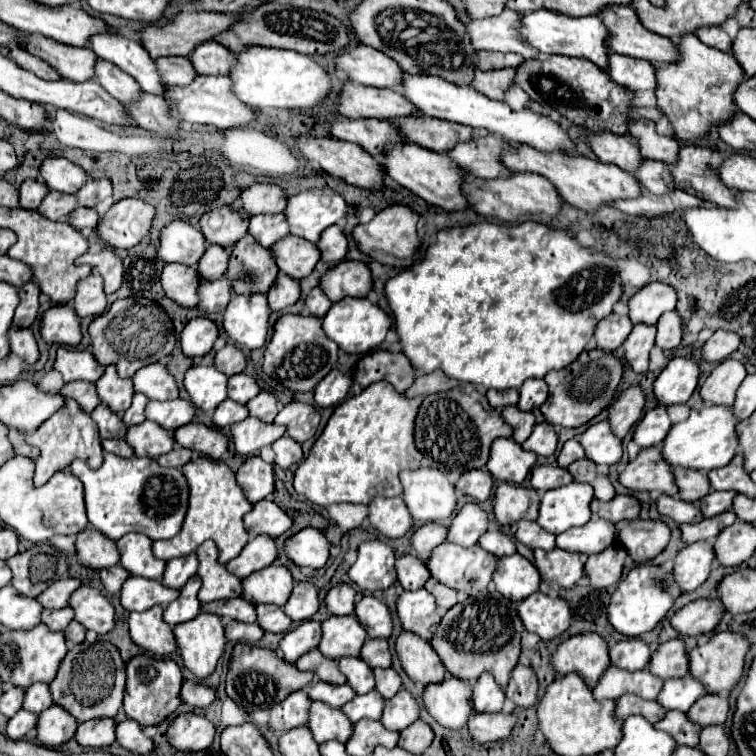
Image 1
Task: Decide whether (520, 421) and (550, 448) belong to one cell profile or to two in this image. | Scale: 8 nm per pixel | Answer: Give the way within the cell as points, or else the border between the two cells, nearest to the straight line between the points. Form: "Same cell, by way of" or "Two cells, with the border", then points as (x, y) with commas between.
Two cells, with the border (522, 445), (532, 435), (534, 426), (537, 424)

